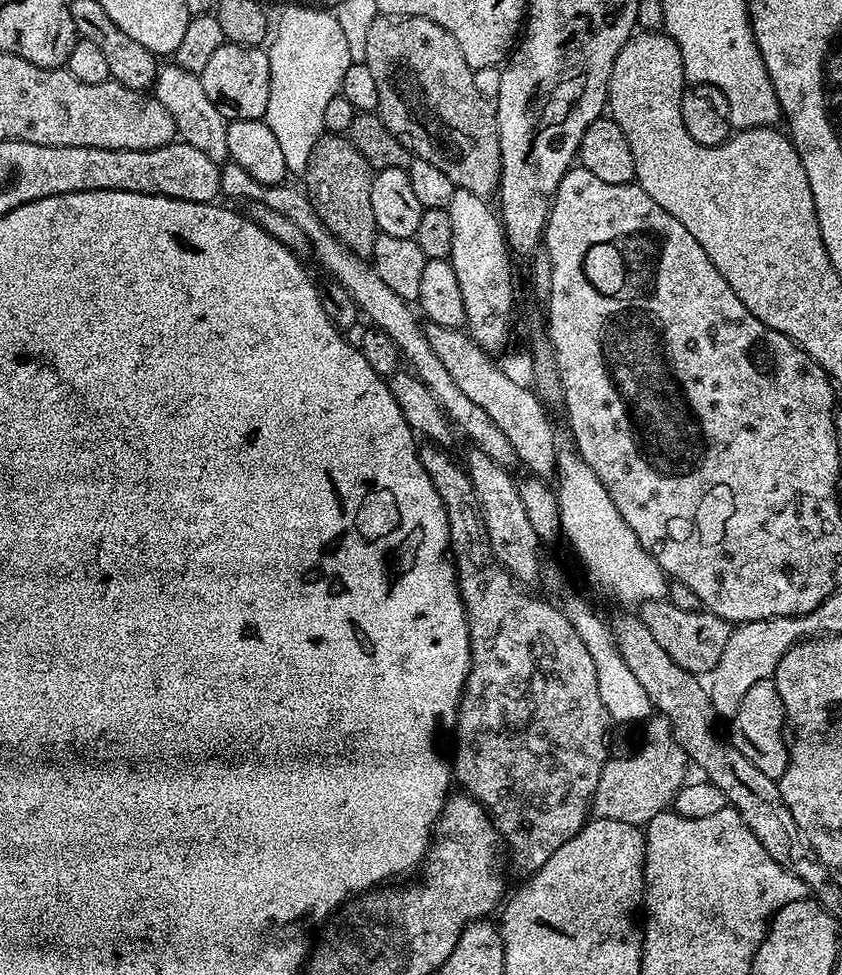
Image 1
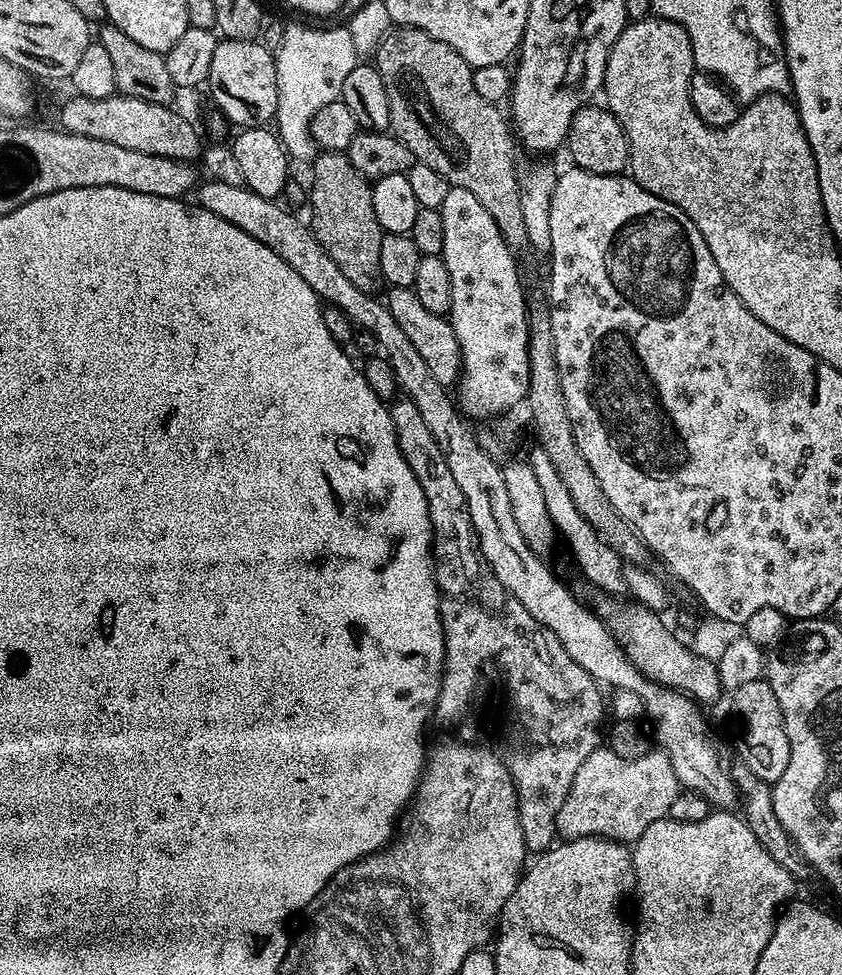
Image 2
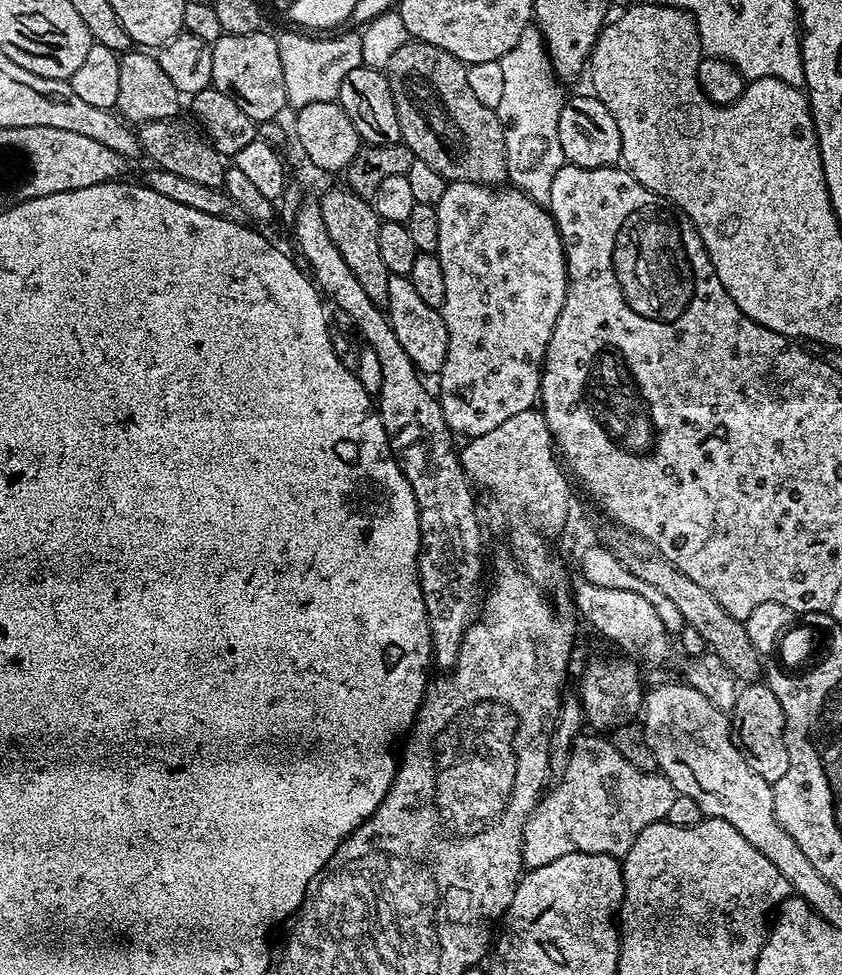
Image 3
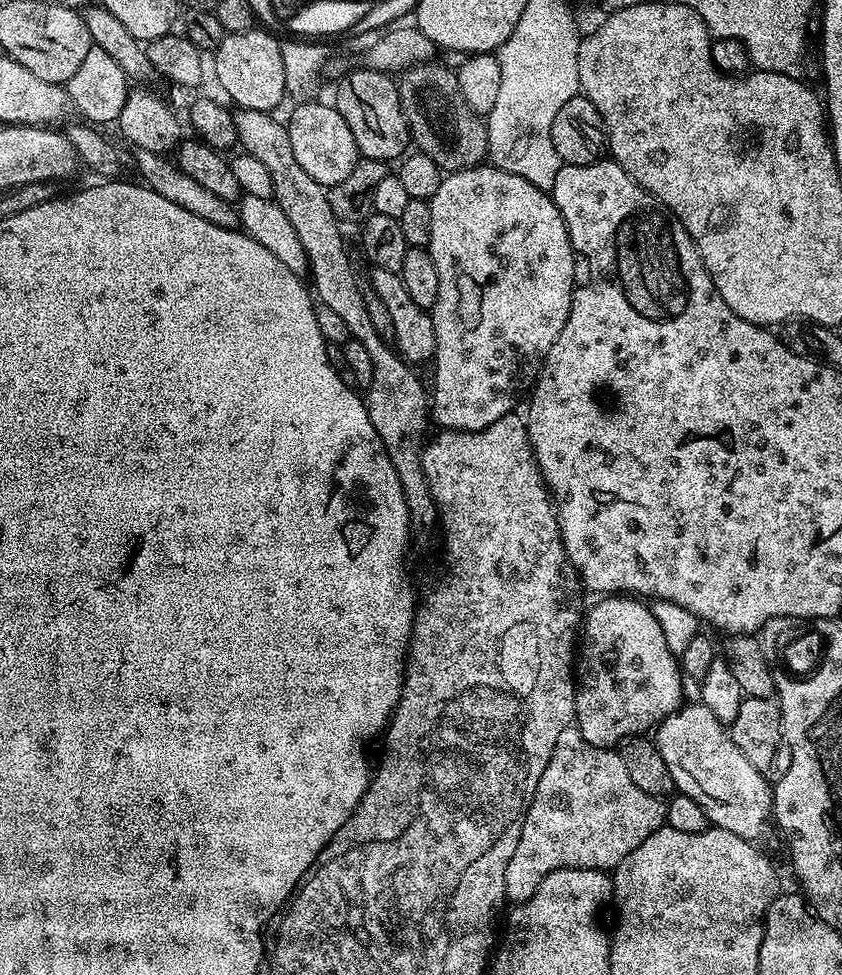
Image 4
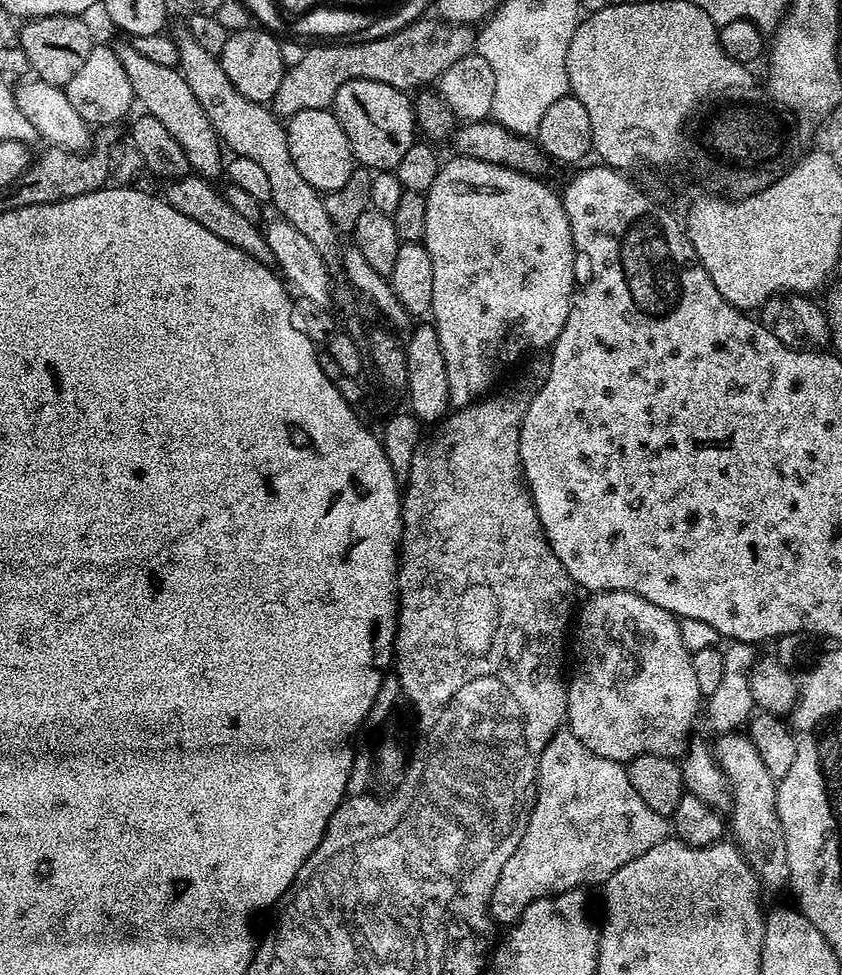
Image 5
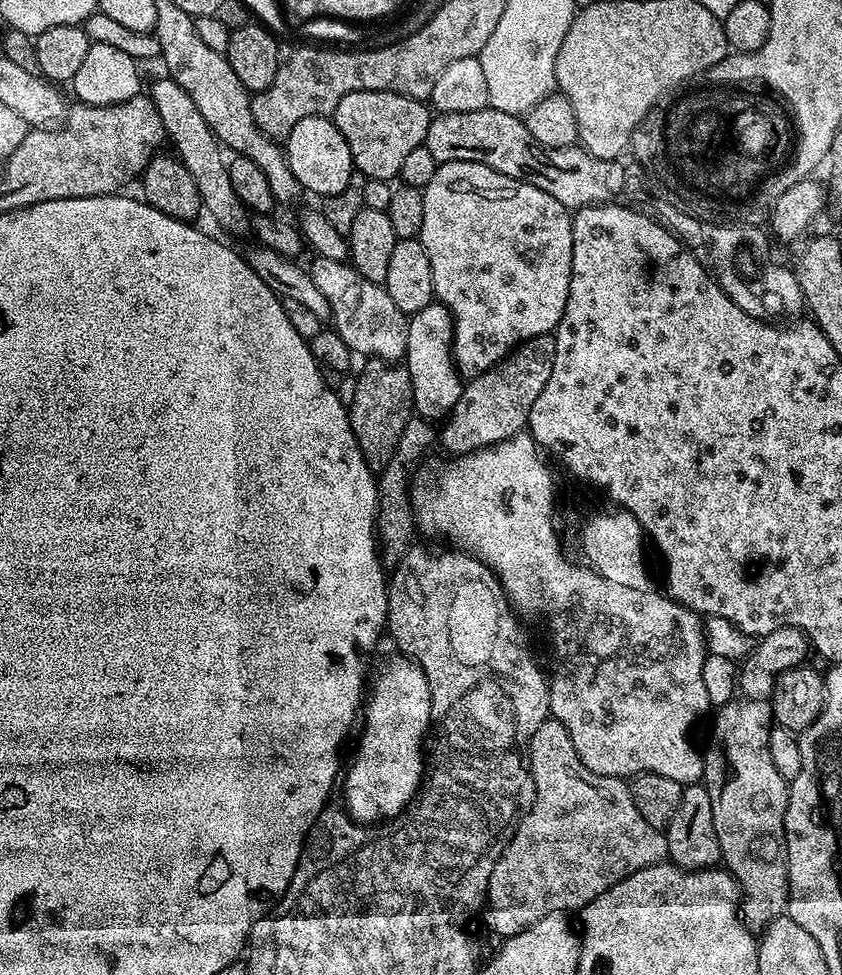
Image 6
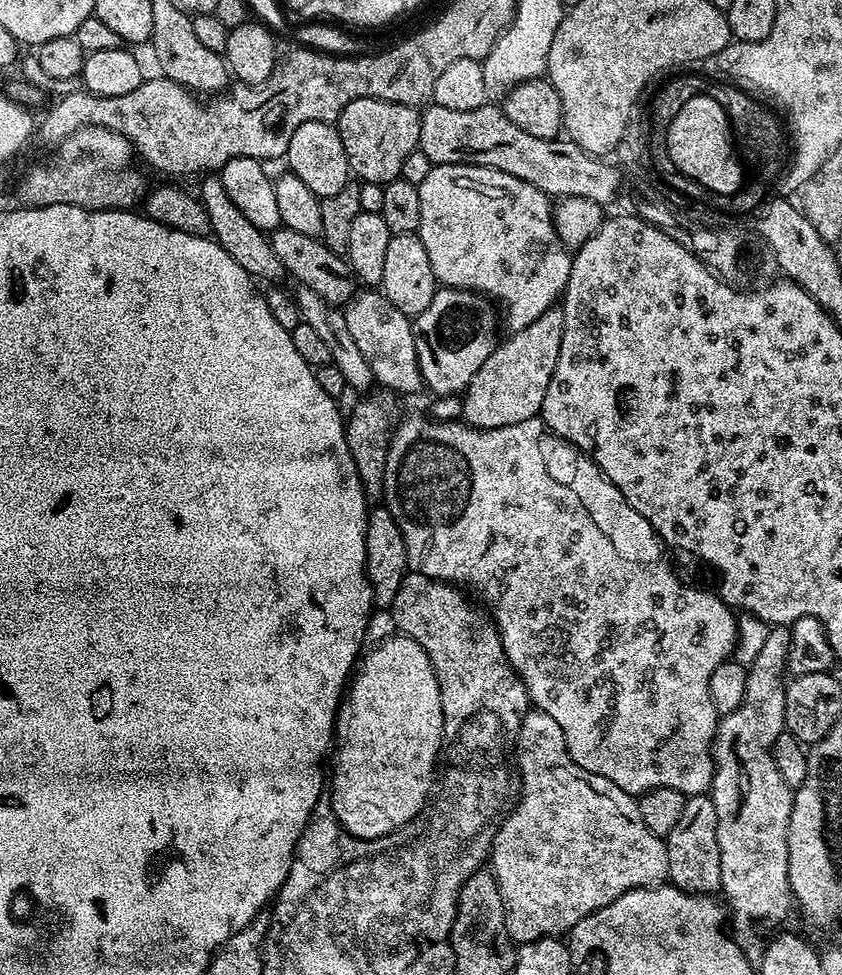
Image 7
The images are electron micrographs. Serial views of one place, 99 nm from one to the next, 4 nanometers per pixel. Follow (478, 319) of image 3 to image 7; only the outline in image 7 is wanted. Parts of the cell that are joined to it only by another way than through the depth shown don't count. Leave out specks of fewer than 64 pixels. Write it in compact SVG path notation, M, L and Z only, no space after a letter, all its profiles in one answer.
M437 164L430 170L430 174L426 174L426 179L418 187L422 198L422 222L418 235L422 246L426 246L426 254L430 257L430 266L434 270L436 279L443 287L479 292L485 297L495 298L498 304L498 299L500 299L501 305L499 304L499 307L502 312L502 307L504 307L505 312L505 316L503 312L502 320L503 323L504 320L508 323L507 331L509 333L530 326L530 322L542 318L542 314L546 314L546 310L553 308L557 301L563 297L564 287L570 278L573 253L565 248L563 242L559 240L559 234L556 233L553 220L553 201L542 190L530 186L530 182L522 182L518 178L514 178L514 174L506 174L502 170L494 170L477 164Z

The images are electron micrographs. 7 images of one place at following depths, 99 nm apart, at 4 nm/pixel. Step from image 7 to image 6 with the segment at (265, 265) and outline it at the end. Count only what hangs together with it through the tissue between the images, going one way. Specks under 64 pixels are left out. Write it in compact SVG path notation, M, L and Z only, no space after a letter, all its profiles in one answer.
M161 78L153 82L150 95L158 118L162 118L167 143L172 143L171 151L186 166L186 170L190 170L190 178L194 178L194 186L198 186L203 211L212 215L213 222L222 231L229 232L232 236L247 237L250 232L248 207L244 205L242 198L238 198L238 194L234 194L234 186L228 173L228 160L222 151L222 145L210 126L206 126L206 118L202 118L198 106L194 106L190 94L186 94L186 90L178 86L178 82Z

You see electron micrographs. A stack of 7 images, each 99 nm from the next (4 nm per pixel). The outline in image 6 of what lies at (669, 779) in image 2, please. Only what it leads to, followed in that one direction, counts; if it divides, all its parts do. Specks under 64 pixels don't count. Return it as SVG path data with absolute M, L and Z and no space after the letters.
M543 720L538 730L534 730L526 763L534 778L536 800L516 827L516 833L508 840L490 874L486 911L483 913L485 922L500 938L518 934L547 916L579 913L591 900L598 898L598 894L610 890L610 886L635 872L646 870L648 866L668 860L667 835L642 818L634 804L631 787L619 776L594 774L594 770L587 768L582 758L578 758L570 734L566 734L557 720Z

